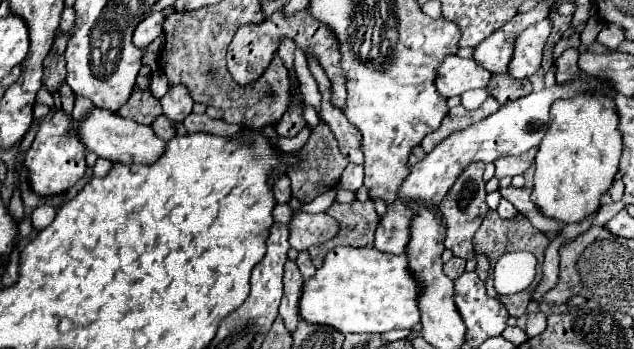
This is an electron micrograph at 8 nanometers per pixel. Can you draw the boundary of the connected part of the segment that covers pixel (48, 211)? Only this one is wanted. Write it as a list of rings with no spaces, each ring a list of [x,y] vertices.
[[[41,204],[41,206],[37,206],[31,214],[29,214],[29,218],[31,218],[31,224],[33,224],[33,230],[43,230],[45,226],[49,226],[51,222],[53,222],[53,218],[55,218],[55,208],[53,206],[47,206],[47,204]]]

